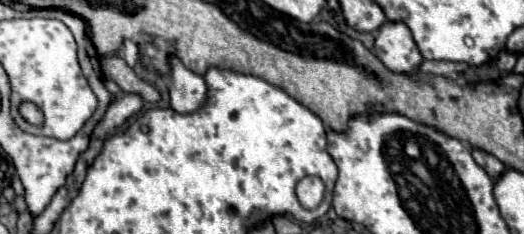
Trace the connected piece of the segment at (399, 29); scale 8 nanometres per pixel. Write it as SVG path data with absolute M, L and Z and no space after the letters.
M391 21L385 23L375 37L375 55L395 73L411 73L425 61L409 27Z

